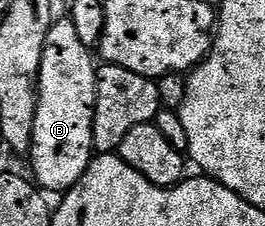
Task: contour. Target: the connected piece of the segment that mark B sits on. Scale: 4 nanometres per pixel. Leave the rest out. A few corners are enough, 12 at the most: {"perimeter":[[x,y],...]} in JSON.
{"perimeter":[[71,18],[41,53],[30,174],[70,191],[96,154],[98,76]]}

